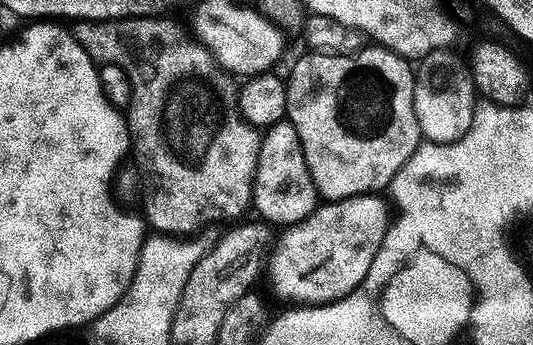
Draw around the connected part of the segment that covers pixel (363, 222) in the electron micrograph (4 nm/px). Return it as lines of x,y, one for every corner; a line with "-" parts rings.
361,194
339,202
323,201
303,222
289,227
276,254
268,260
268,274
270,270
281,296
290,304
332,304
357,288
368,276
368,268
372,268
372,260
376,260
376,252
380,252
392,223
392,210
390,214
387,199
383,198
378,194

